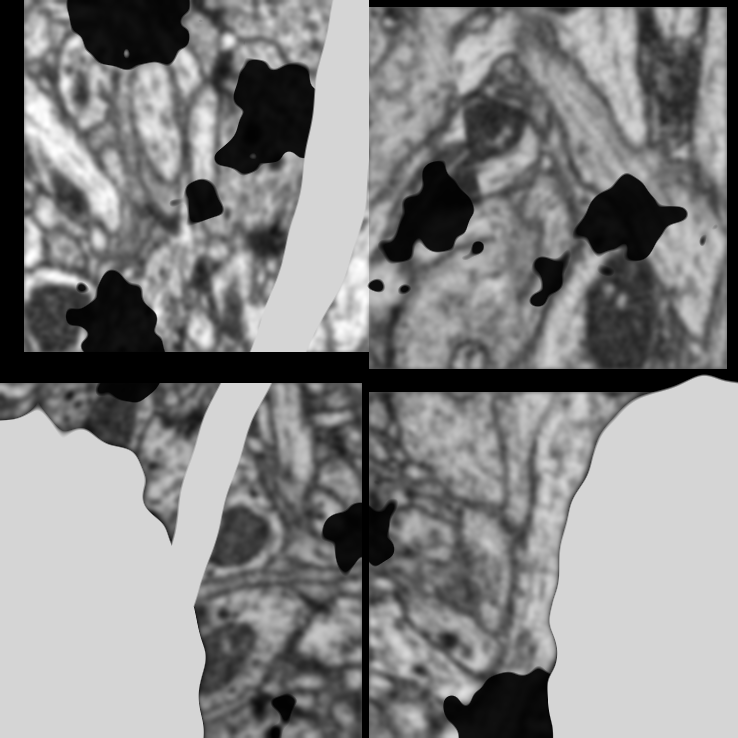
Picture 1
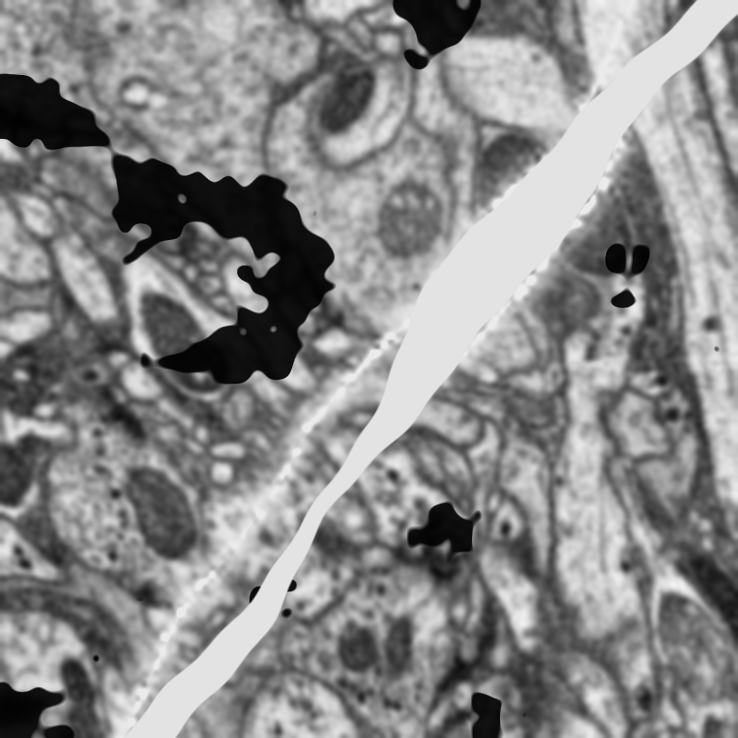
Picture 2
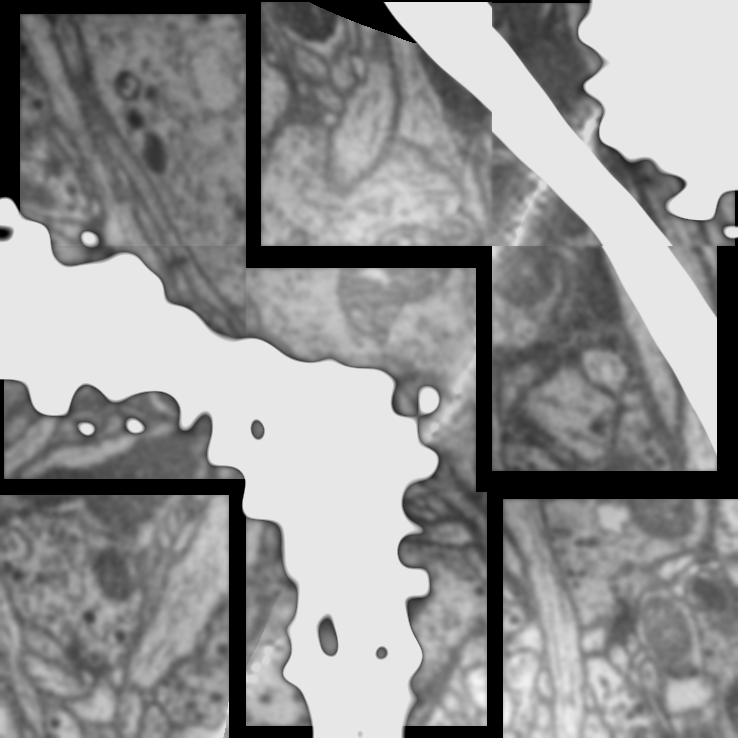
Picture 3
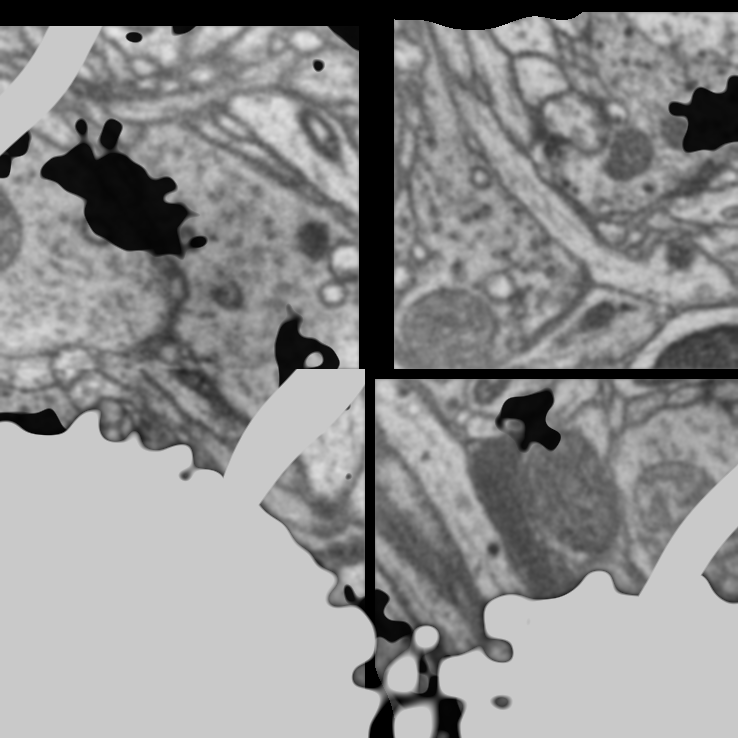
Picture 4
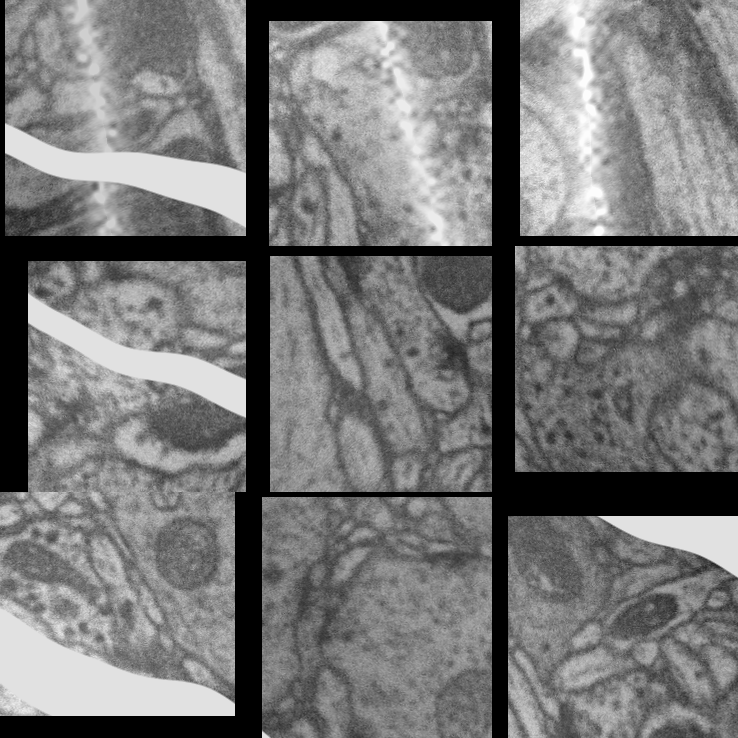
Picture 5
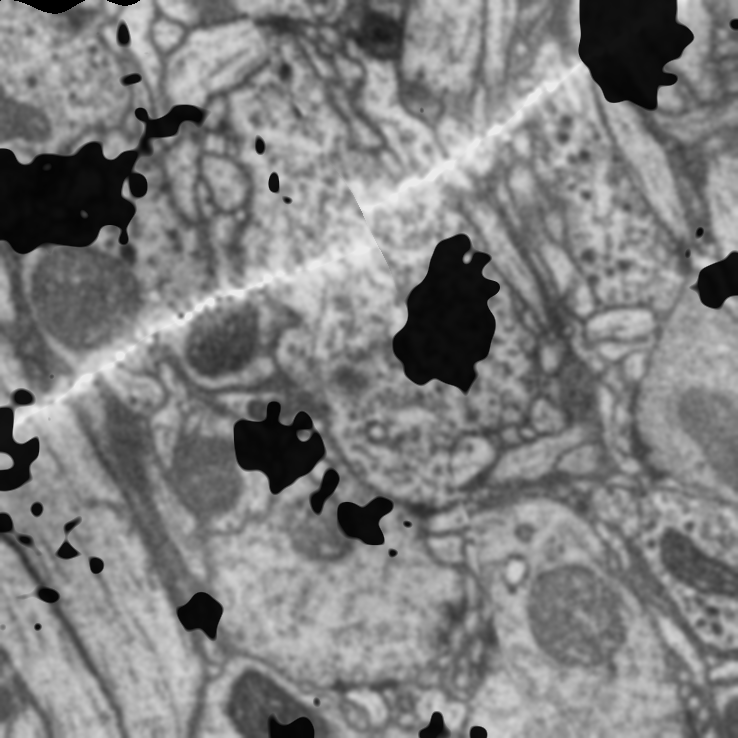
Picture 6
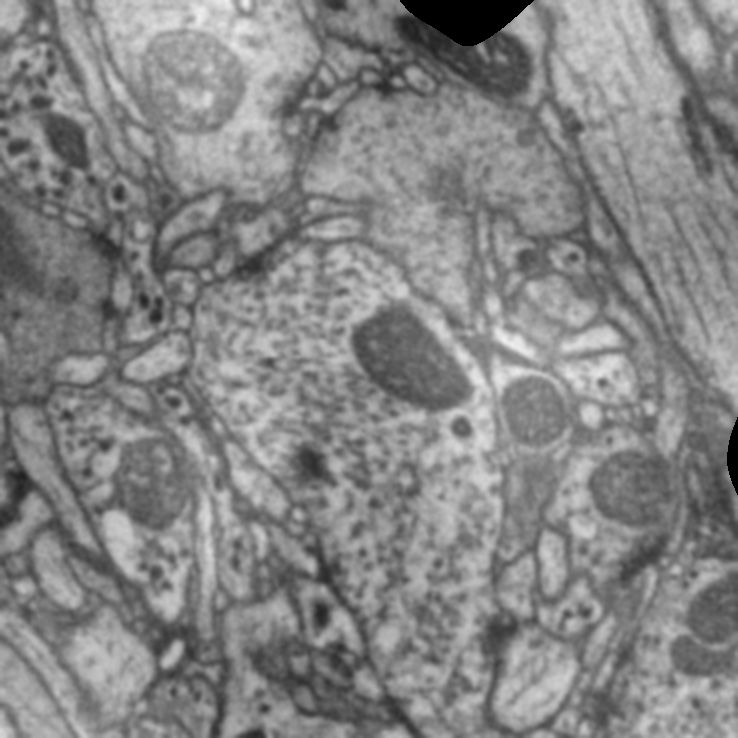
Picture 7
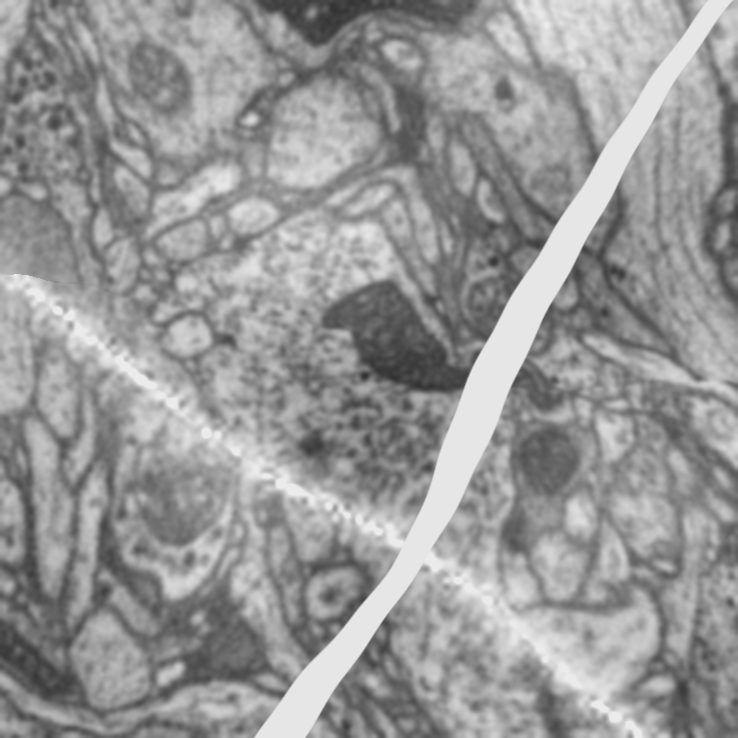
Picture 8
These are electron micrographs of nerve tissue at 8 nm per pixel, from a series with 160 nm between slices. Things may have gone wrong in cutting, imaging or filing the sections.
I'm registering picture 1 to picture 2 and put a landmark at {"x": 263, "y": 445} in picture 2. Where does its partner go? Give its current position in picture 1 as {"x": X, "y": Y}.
{"x": 255, "y": 447}

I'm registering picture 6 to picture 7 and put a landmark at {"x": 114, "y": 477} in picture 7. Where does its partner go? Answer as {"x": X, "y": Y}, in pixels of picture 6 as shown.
{"x": 608, "y": 221}

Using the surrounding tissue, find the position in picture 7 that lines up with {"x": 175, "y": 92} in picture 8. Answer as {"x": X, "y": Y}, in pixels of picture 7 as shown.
{"x": 211, "y": 86}

